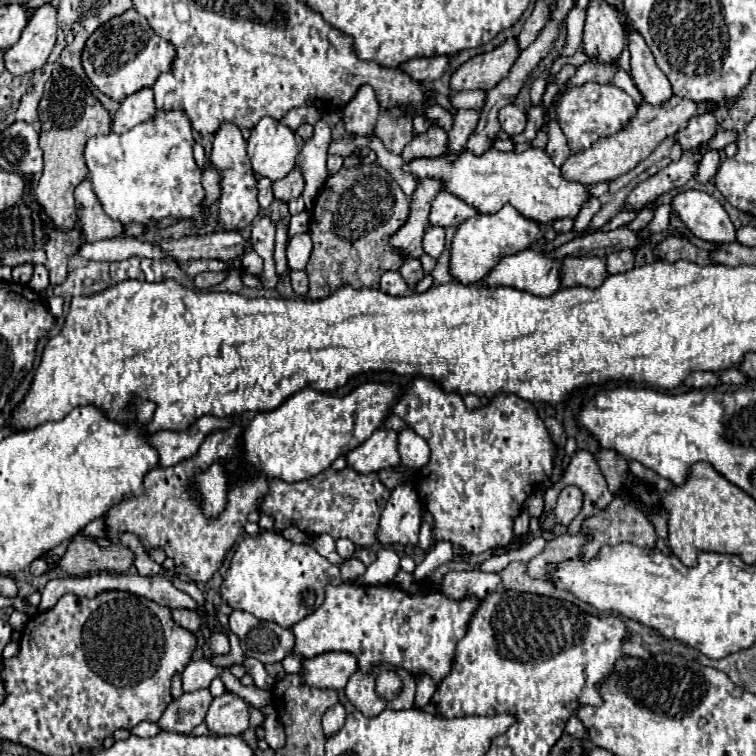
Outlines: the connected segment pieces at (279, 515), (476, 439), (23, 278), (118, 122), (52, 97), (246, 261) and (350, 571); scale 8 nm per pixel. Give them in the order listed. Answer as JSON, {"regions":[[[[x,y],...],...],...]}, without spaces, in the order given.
{"regions":[[[[346,466],[344,470],[324,470],[302,482],[282,484],[276,478],[268,480],[268,494],[262,498],[258,510],[274,520],[274,530],[282,532],[290,526],[306,534],[330,534],[334,538],[350,538],[356,546],[372,547],[376,544],[376,528],[382,510],[388,504],[390,490],[380,482],[378,474],[360,474]]],[[[416,378],[406,394],[392,408],[416,434],[426,436],[432,450],[430,462],[420,470],[420,492],[424,492],[426,482],[426,510],[438,522],[436,542],[452,542],[464,548],[468,554],[482,554],[498,544],[508,544],[514,540],[514,518],[522,512],[524,500],[534,492],[534,488],[552,474],[556,444],[538,418],[534,406],[514,394],[496,394],[486,406],[478,410],[466,410],[462,396],[456,392],[446,392],[438,382],[428,378]]],[[[22,264],[22,266],[14,266],[12,268],[12,280],[16,284],[28,284],[30,276],[32,276],[32,264]]],[[[142,88],[140,92],[120,102],[120,108],[112,120],[112,132],[128,132],[136,124],[150,120],[154,112],[156,112],[156,106],[154,106],[152,88]]],[[[56,70],[46,82],[38,116],[42,122],[40,148],[44,152],[44,172],[34,190],[34,196],[58,228],[70,230],[76,224],[74,188],[88,176],[88,168],[82,156],[84,144],[96,134],[110,132],[110,112],[100,104],[100,100],[90,92],[76,72]]],[[[252,250],[252,252],[246,252],[244,258],[242,258],[242,270],[246,274],[252,274],[256,278],[262,276],[262,258]]],[[[346,560],[344,564],[342,564],[342,568],[340,568],[340,572],[342,572],[342,578],[344,580],[354,580],[354,578],[358,578],[358,576],[362,576],[362,574],[366,571],[366,566],[360,562],[360,560]]]]}

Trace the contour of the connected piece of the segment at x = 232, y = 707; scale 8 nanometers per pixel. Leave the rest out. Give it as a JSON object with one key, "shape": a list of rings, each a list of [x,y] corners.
{"shape":[[[222,694],[214,698],[206,714],[206,726],[218,736],[240,736],[248,730],[250,708],[248,702],[236,694]]]}

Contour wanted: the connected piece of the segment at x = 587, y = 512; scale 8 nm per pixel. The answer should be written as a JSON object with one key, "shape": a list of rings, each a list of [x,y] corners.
{"shape":[[[574,452],[566,474],[544,492],[545,506],[539,518],[541,524],[543,524],[548,513],[555,508],[560,492],[568,484],[574,484],[584,492],[584,508],[568,526],[568,532],[574,534],[582,528],[582,522],[586,518],[592,518],[598,512],[608,508],[608,504],[612,502],[612,494],[606,486],[606,480],[604,480],[600,468],[596,464],[596,460],[592,458],[592,454],[590,452]]]}

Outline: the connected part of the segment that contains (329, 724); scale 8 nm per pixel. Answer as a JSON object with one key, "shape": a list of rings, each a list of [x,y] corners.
{"shape":[[[338,702],[338,704],[334,704],[332,708],[328,708],[328,712],[324,714],[324,718],[322,718],[322,728],[324,728],[324,734],[326,736],[330,736],[330,734],[334,734],[334,732],[338,732],[340,730],[340,726],[344,724],[344,718],[346,718],[346,710],[344,710],[344,706]]]}

